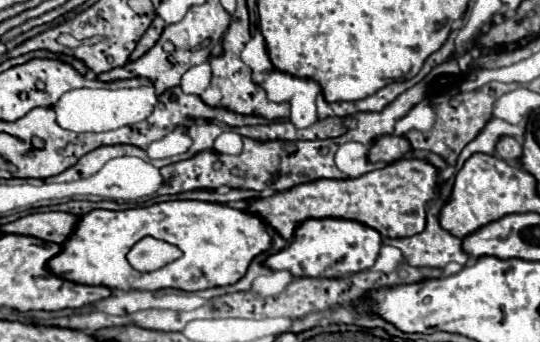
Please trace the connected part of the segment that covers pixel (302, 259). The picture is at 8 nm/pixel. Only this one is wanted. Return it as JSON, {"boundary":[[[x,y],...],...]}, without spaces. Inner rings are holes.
{"boundary":[[[305,220],[295,228],[293,240],[287,248],[265,258],[263,266],[271,270],[287,270],[291,276],[311,276],[311,278],[343,278],[345,274],[355,274],[369,270],[379,254],[381,234],[353,220]]]}

